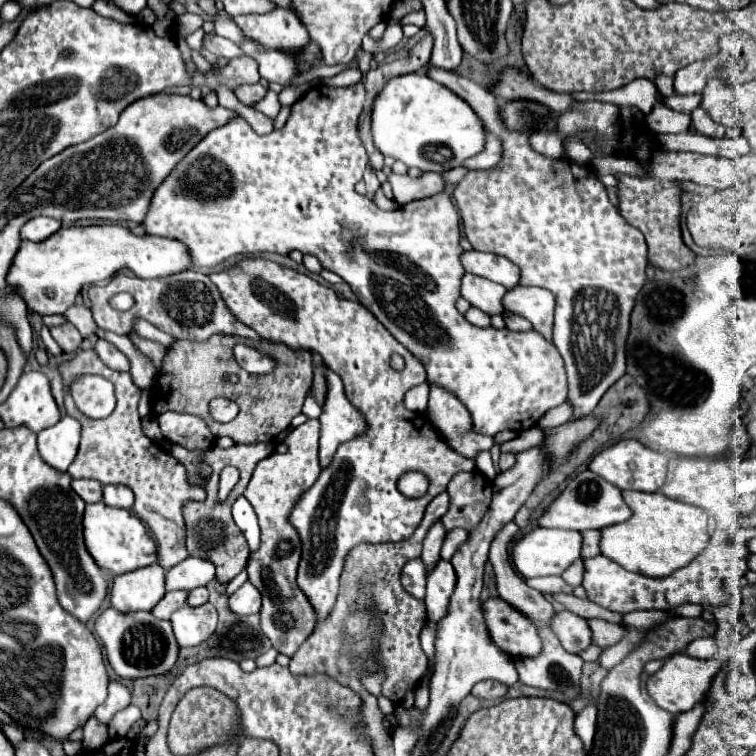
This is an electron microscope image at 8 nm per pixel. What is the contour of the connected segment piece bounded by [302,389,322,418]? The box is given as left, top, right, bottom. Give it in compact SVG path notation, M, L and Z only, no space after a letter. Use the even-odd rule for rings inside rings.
M310 389L308 391L308 398L304 402L304 408L302 408L302 414L306 414L308 418L318 418L320 416L320 404L316 404L316 400L313 396L313 391Z

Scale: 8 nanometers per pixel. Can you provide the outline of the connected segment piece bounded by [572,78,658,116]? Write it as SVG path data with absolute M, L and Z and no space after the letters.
M645 78L636 79L622 88L608 92L574 92L572 96L577 101L602 100L612 102L616 106L634 106L644 116L650 114L654 102L658 100L658 92L654 84Z

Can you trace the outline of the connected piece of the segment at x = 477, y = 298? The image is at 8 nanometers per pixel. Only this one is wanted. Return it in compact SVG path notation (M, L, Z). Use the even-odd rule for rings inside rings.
M464 274L464 298L478 310L494 316L494 314L502 314L502 296L508 290L496 282L490 282L486 278L474 276L474 274Z

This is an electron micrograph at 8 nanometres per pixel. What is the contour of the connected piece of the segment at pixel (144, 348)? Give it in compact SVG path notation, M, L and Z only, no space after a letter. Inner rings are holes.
M132 334L130 338L132 338L134 346L136 346L140 352L144 352L144 354L154 362L156 368L160 368L160 362L162 362L162 358L164 358L164 354L166 354L166 352L164 352L166 346L156 344L156 342L150 342L150 340L144 340L144 338L138 338L136 334Z

